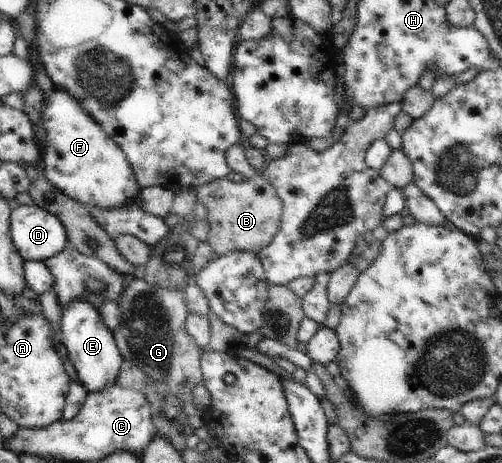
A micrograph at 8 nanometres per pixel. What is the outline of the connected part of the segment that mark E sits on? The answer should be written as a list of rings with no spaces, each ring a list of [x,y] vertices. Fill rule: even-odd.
[[[70,302],[61,323],[60,341],[68,349],[68,358],[75,368],[79,383],[88,393],[101,392],[107,386],[115,386],[124,359],[114,333],[101,321],[99,310],[89,305],[89,302]]]

